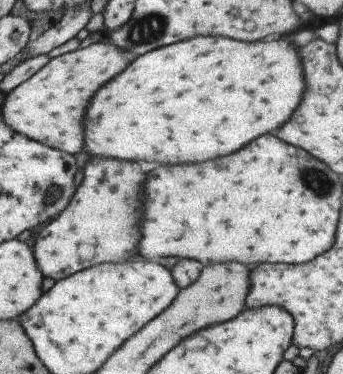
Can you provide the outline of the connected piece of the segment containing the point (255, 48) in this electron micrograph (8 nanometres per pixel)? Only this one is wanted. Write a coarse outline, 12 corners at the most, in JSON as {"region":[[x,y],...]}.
{"region":[[198,36],[92,100],[92,156],[202,164],[290,120],[292,42]]}

